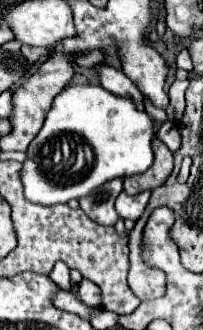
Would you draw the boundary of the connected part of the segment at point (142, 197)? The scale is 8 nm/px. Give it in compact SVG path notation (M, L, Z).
M121 191L119 197L117 197L117 201L115 201L115 209L117 209L119 217L121 219L133 219L133 221L137 221L141 217L147 201L149 201L149 195L151 195L149 191L141 191L137 195L127 195L125 191Z

